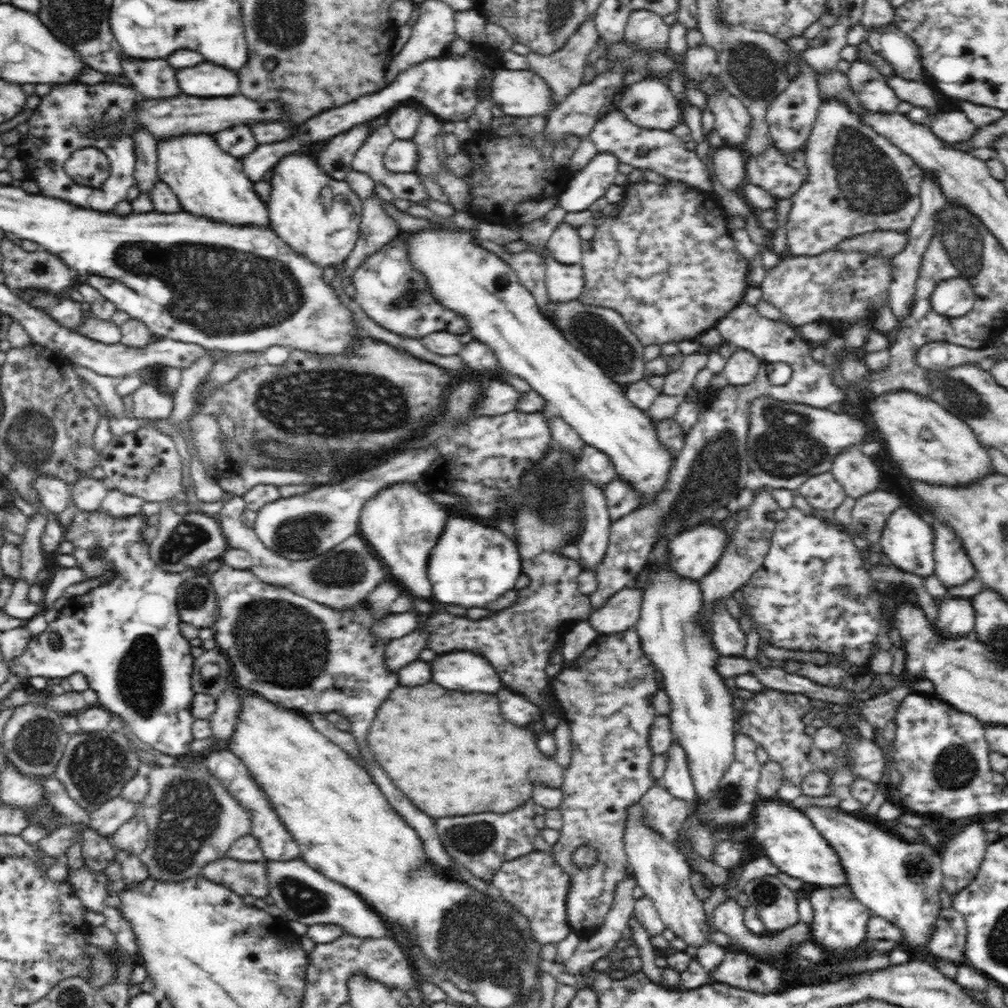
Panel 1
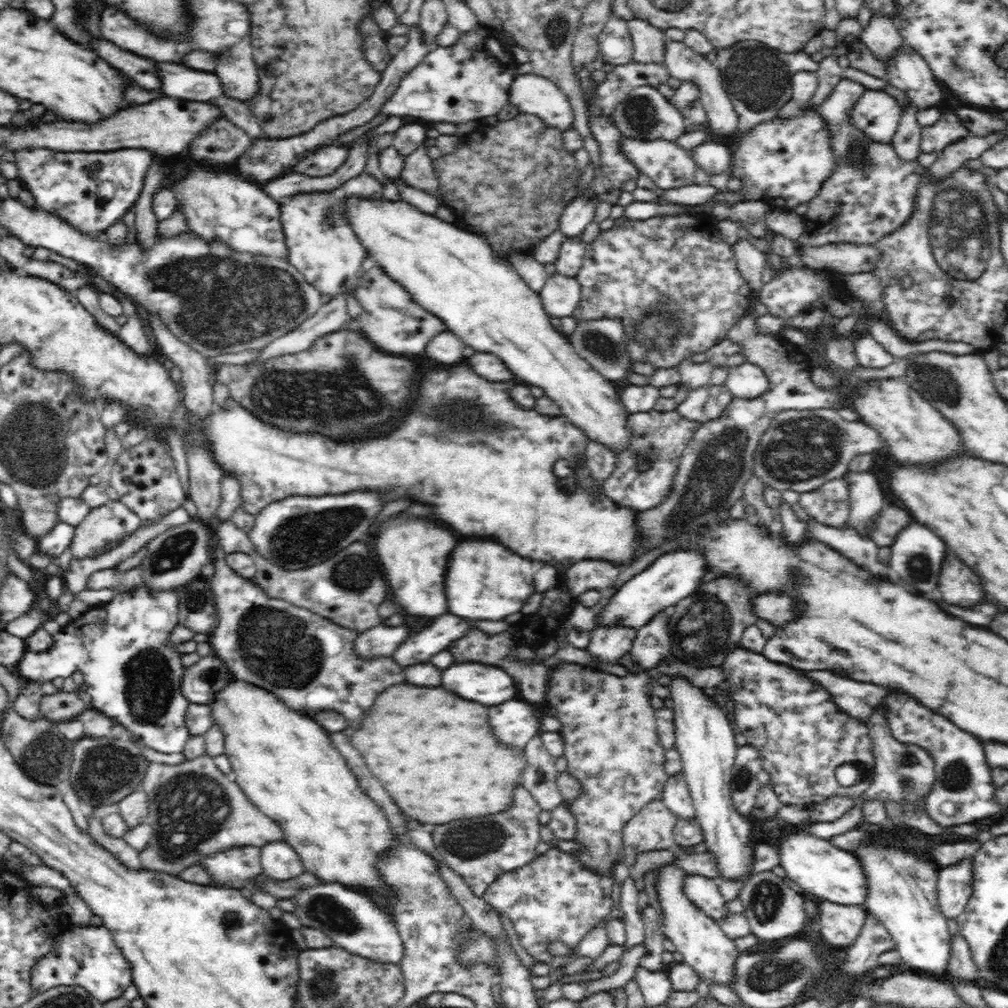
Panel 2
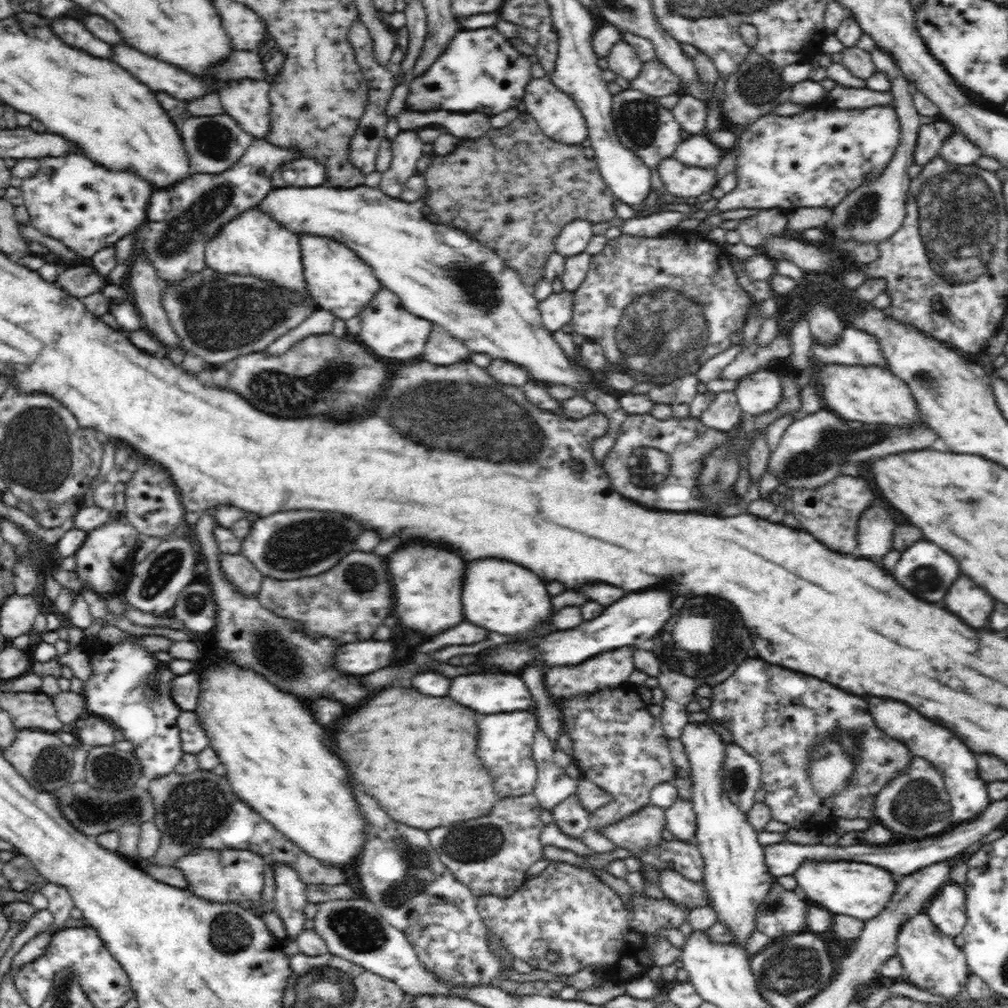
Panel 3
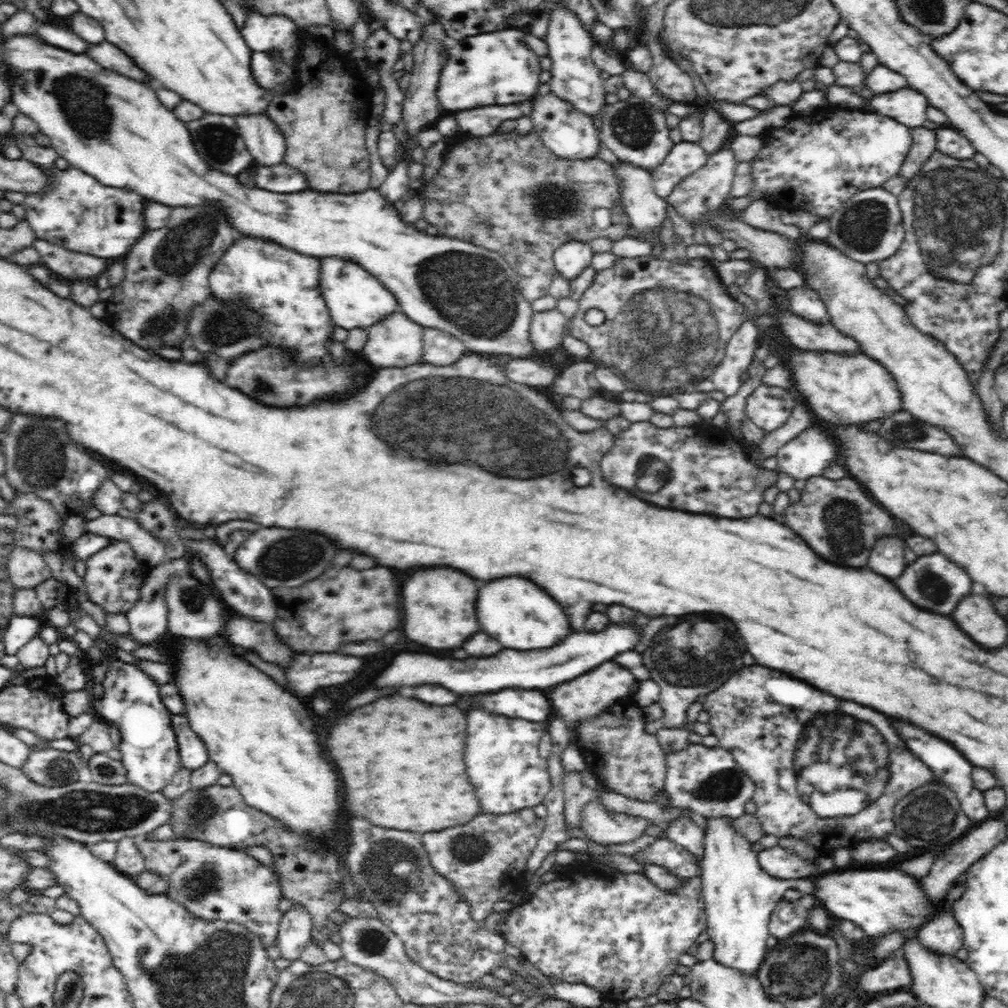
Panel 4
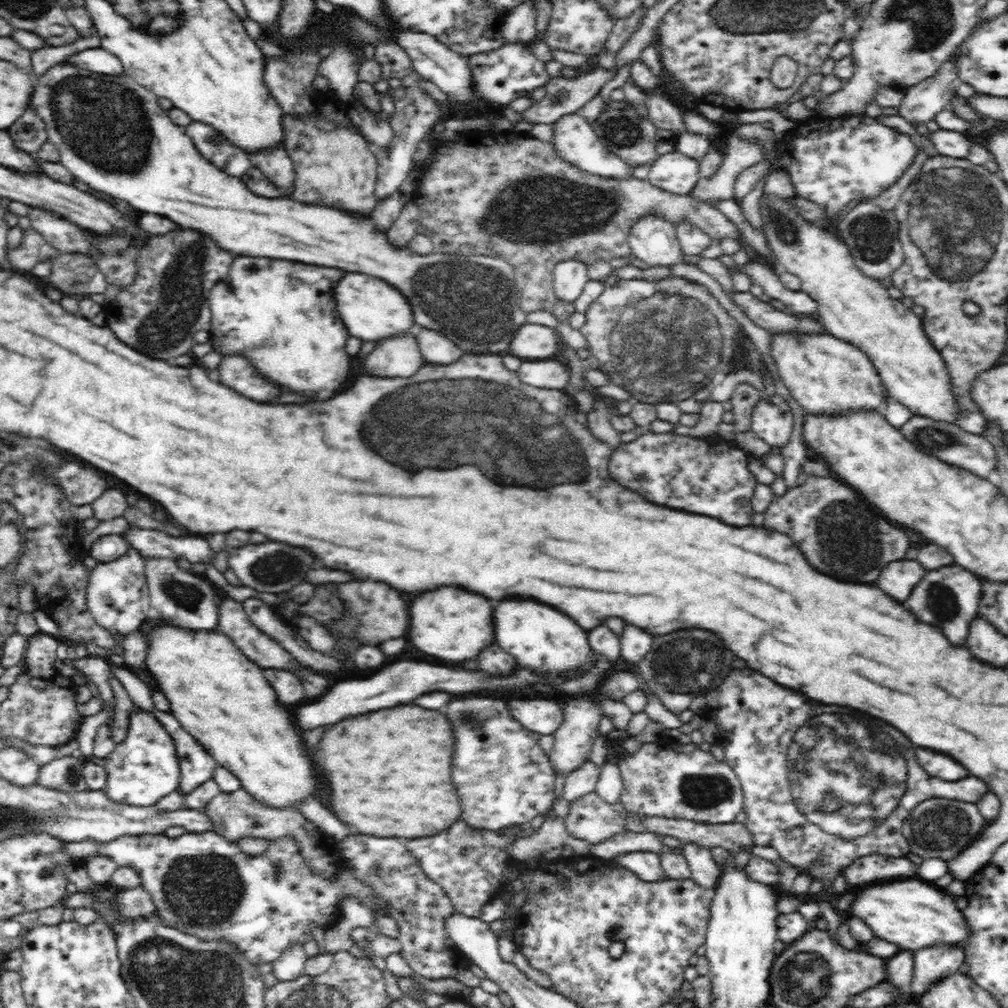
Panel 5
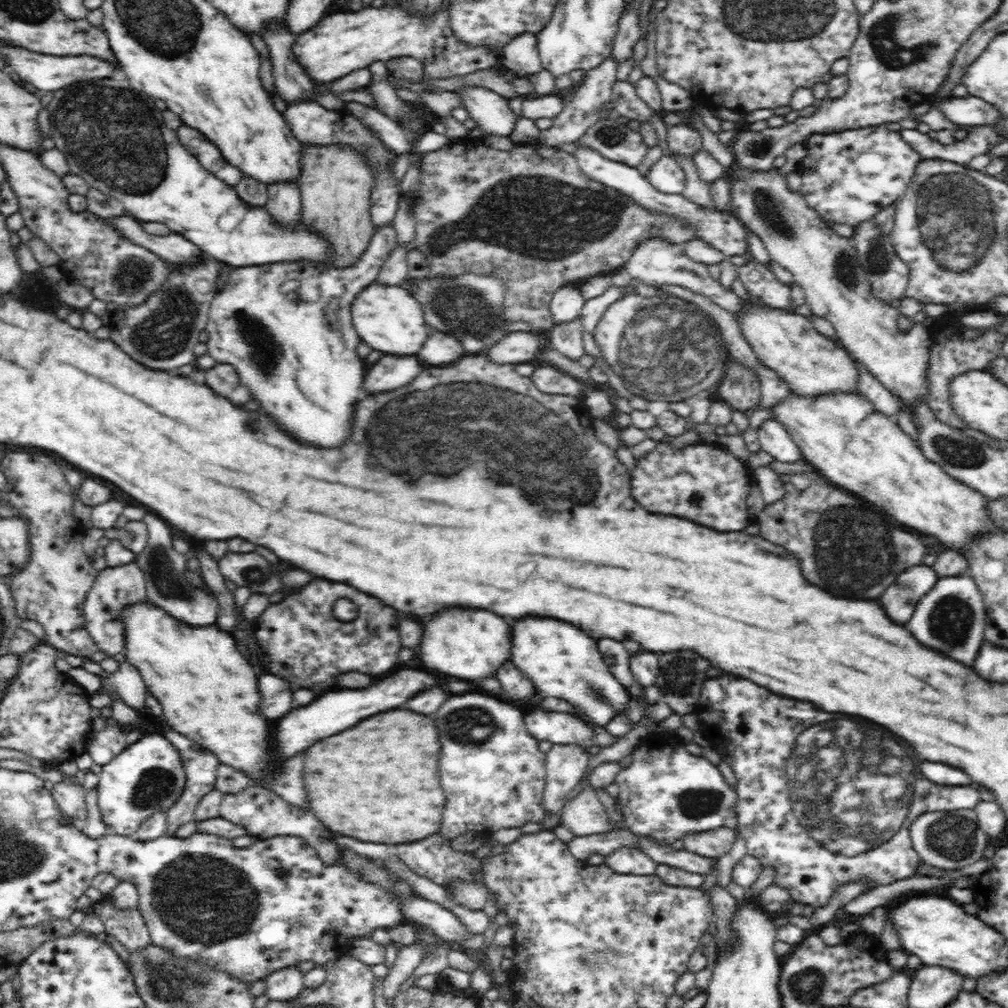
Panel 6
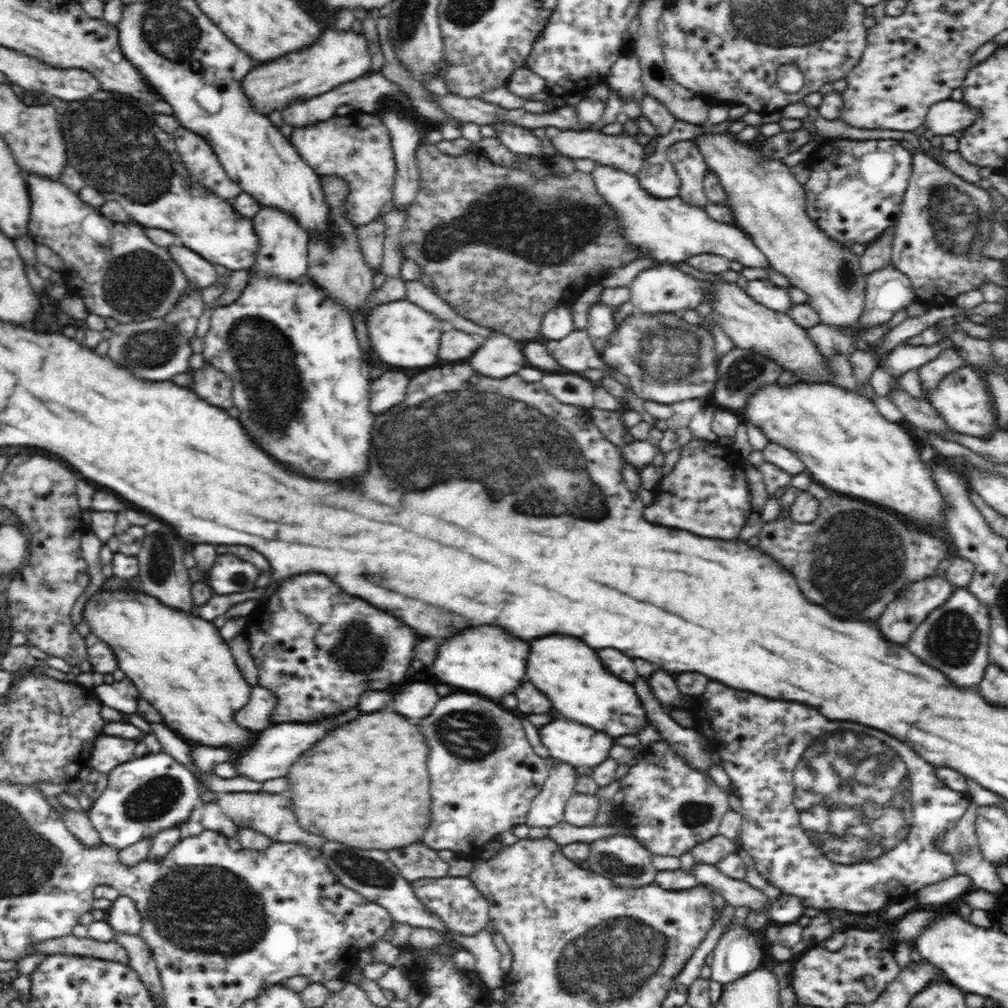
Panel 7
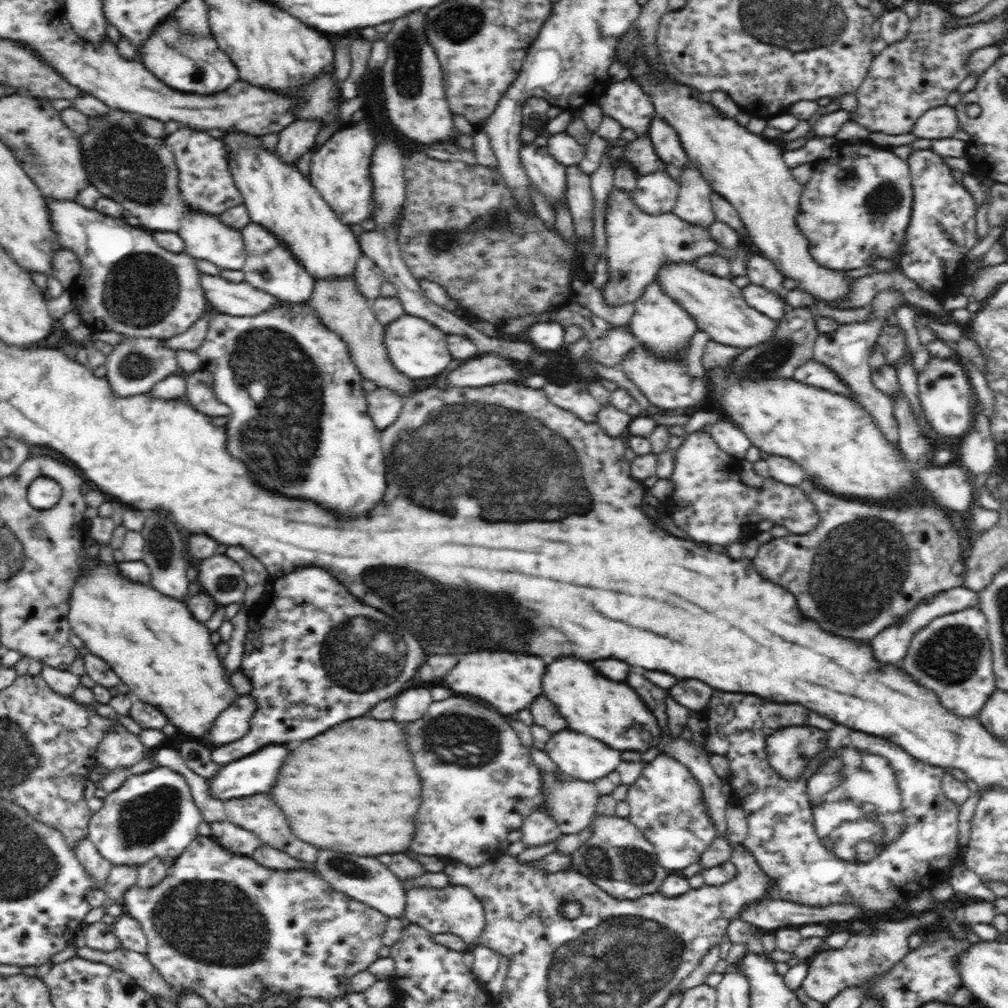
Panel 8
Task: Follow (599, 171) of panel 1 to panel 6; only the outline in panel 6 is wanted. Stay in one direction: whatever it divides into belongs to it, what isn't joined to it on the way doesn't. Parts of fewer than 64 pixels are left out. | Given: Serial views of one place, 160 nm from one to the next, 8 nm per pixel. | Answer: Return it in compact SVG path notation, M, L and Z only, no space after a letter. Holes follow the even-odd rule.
M571 281L560 285L550 297L549 307L552 311L553 324L572 322L574 318L579 318L585 302L580 295L579 283Z

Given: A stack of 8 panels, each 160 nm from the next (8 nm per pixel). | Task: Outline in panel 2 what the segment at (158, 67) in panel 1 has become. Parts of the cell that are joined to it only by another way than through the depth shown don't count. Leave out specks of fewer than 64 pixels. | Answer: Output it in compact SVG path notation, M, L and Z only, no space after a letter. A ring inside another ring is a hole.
M96 39L98 42L92 42L94 43L92 50L96 50L100 54L100 58L110 62L110 66L118 69L132 83L138 84L146 90L162 93L160 78L156 76L156 64L152 60L136 56L131 52L124 52L122 48L116 48L113 42Z

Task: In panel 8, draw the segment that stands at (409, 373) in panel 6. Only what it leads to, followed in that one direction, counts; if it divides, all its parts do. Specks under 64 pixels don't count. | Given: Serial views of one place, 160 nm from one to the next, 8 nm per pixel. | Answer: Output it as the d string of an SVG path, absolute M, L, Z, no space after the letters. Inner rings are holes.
M379 387L366 395L368 415L375 427L380 430L392 426L402 412L404 396L396 393L396 390Z

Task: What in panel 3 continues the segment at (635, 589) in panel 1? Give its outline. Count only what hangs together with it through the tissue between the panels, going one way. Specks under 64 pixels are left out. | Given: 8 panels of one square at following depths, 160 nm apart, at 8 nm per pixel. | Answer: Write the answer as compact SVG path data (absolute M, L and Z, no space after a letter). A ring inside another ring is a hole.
M621 645L620 648L606 649L590 656L588 660L582 660L580 664L572 666L552 666L544 671L544 682L548 694L554 700L558 697L572 697L576 693L592 693L602 687L616 687L624 684L634 672L633 654L635 645Z

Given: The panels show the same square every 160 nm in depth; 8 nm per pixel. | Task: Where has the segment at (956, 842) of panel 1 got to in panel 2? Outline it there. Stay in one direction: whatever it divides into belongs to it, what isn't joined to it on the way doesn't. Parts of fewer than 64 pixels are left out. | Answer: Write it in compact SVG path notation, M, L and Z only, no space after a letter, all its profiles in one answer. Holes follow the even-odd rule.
M962 860L950 868L939 870L937 880L940 910L948 920L964 912L973 892L972 862Z

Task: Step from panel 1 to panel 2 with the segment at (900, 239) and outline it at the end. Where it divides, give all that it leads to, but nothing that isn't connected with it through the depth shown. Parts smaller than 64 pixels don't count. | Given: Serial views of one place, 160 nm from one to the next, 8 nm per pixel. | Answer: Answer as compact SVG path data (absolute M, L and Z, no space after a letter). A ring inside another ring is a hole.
M831 244L797 253L812 268L831 268L848 274L871 271L880 256L875 244Z

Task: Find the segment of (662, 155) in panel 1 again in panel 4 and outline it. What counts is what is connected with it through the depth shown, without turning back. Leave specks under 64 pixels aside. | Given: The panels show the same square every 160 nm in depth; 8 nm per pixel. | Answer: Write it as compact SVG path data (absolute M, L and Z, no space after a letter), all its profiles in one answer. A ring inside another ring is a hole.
M720 150L714 155L710 155L707 162L702 168L692 172L690 176L684 177L673 186L673 190L668 200L674 210L688 220L690 224L698 224L702 220L702 214L708 210L720 208L727 198L730 198L729 192L732 188L732 180L734 180L734 172L738 166L738 159L732 150Z

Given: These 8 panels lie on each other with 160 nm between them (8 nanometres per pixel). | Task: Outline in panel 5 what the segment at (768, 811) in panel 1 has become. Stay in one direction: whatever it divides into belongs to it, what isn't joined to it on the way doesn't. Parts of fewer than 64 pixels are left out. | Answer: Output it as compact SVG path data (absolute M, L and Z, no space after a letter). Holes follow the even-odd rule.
M916 878L896 882L873 881L872 886L860 886L850 892L855 894L856 902L848 912L864 920L874 936L894 942L904 951L925 948L938 941L959 943L964 949L964 920L960 920L962 910L956 908L952 896L934 890L928 882Z

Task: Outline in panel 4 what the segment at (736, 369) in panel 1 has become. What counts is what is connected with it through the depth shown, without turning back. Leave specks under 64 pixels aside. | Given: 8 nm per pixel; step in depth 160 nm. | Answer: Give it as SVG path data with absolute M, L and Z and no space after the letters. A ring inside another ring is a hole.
M762 384L746 399L746 419L768 433L782 427L795 407L793 392Z

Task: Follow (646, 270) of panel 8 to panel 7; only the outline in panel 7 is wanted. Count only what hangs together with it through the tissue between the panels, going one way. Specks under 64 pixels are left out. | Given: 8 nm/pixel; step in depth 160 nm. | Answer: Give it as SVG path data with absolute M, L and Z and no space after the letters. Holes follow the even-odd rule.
M600 164L592 172L597 191L620 217L622 232L631 242L646 246L654 261L684 261L696 254L714 254L728 261L738 261L746 268L770 268L766 255L749 235L736 224L715 220L704 207L692 205L679 195L656 197L648 193L634 173L622 172L611 165Z

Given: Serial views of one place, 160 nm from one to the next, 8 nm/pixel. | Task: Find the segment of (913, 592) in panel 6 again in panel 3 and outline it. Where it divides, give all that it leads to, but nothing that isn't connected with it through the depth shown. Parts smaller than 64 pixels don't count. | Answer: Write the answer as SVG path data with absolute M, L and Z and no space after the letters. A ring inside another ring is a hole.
M871 502L857 518L856 526L856 550L860 550L860 556L870 560L882 560L883 556L894 550L894 520L884 508L878 508Z

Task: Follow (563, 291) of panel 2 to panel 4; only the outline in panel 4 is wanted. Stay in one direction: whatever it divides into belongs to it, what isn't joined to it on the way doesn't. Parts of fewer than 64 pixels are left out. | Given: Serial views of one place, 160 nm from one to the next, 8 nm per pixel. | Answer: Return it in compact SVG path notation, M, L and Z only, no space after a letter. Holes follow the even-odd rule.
M554 308L544 312L534 312L530 326L530 337L537 348L554 351L562 345L564 338L564 326L569 320Z

